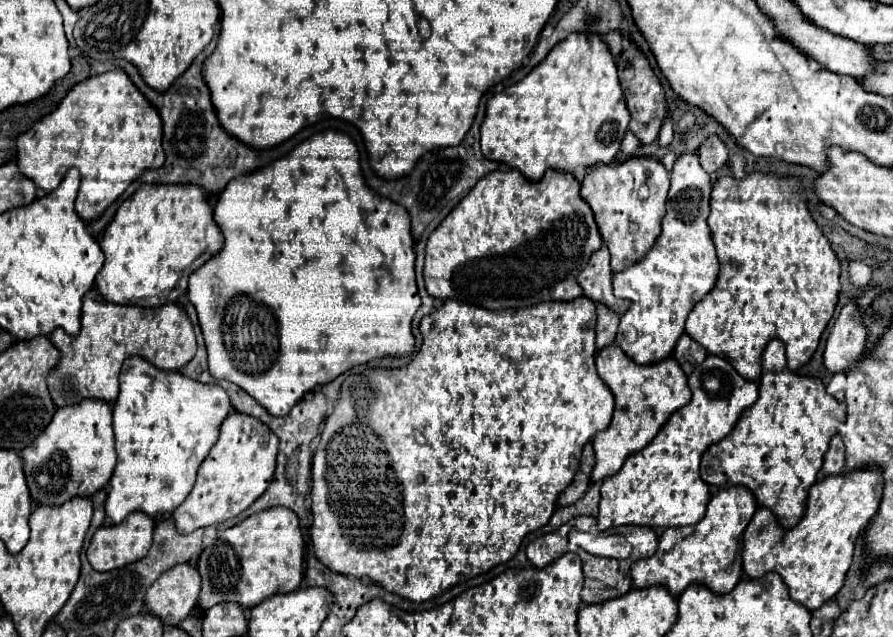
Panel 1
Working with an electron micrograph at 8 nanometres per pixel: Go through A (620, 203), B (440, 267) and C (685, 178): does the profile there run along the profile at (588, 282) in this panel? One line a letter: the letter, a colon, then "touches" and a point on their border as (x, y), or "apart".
A: touches (610, 256)
B: touches (584, 268)
C: touches (618, 296)

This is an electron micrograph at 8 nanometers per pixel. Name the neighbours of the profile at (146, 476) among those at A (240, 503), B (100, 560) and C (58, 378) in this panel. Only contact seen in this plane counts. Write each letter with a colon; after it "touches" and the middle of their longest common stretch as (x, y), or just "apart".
A: touches (203, 460)
B: touches (132, 512)
C: touches (145, 360)

